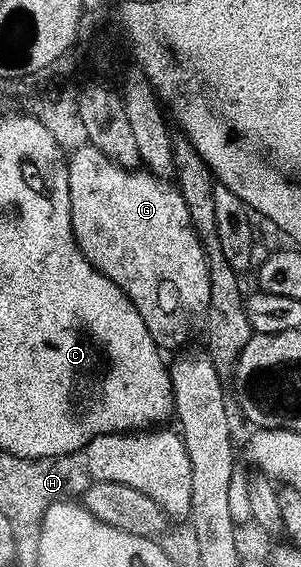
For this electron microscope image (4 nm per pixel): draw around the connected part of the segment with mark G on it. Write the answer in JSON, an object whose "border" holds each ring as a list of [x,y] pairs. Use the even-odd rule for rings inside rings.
{"border":[[[91,145],[71,154],[68,166],[78,248],[136,305],[159,348],[185,348],[210,311],[213,287],[203,236],[194,227],[188,201],[173,182],[146,169],[126,170]]]}

